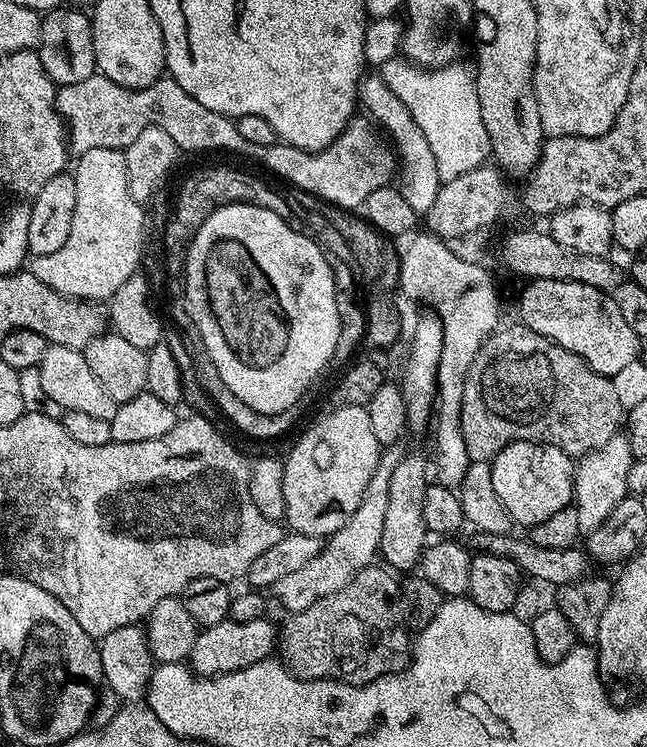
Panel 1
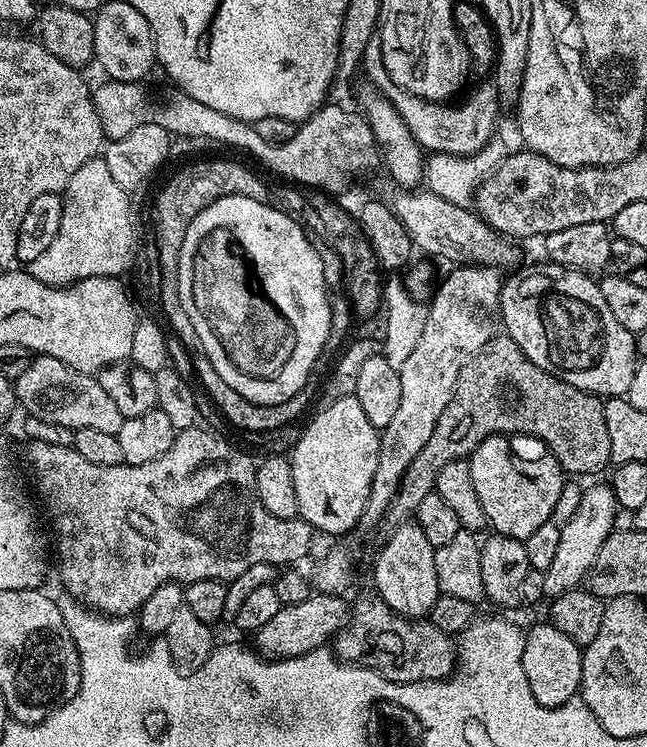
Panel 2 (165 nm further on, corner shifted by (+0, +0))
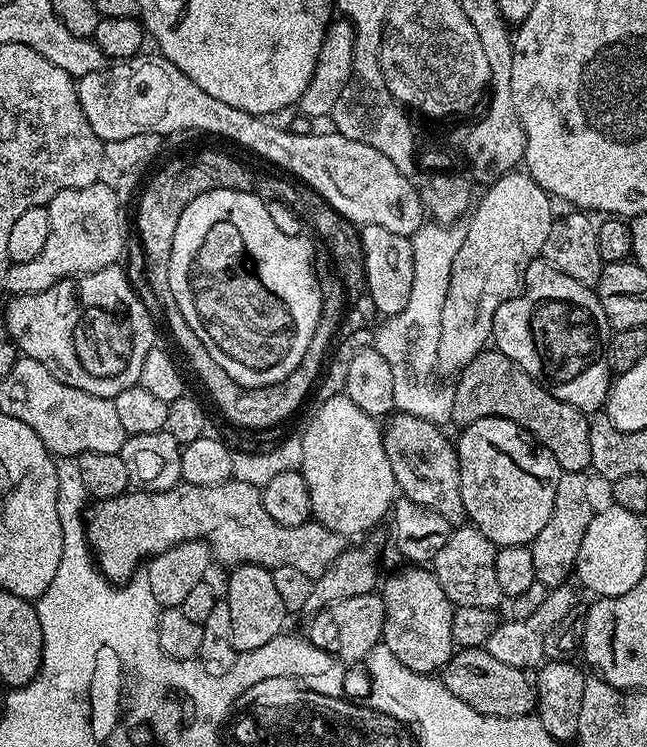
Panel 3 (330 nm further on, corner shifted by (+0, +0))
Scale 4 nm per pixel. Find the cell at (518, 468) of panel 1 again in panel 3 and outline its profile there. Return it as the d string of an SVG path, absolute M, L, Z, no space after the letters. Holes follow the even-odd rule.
M483 416L478 418L478 422L463 425L460 437L455 437L456 457L460 463L460 485L462 486L462 506L466 506L466 514L470 521L471 527L477 528L482 534L486 534L486 538L490 538L490 542L494 542L499 547L518 546L519 544L531 545L533 538L542 531L542 526L546 526L546 521L550 518L550 510L554 510L554 494L558 490L558 478L560 477L560 467L554 458L554 454L550 454L550 450L546 450L542 445L537 444L533 440L529 432L519 428L514 422L510 422L506 418L498 418L497 416Z

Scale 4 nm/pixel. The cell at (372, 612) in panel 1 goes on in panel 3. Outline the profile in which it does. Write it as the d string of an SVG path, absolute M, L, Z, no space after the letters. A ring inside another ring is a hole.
M487 647L461 648L452 657L452 661L442 670L442 682L450 694L462 698L466 706L478 710L478 714L510 718L527 716L537 707L536 685L529 673L523 668L506 666L498 658L490 655Z

